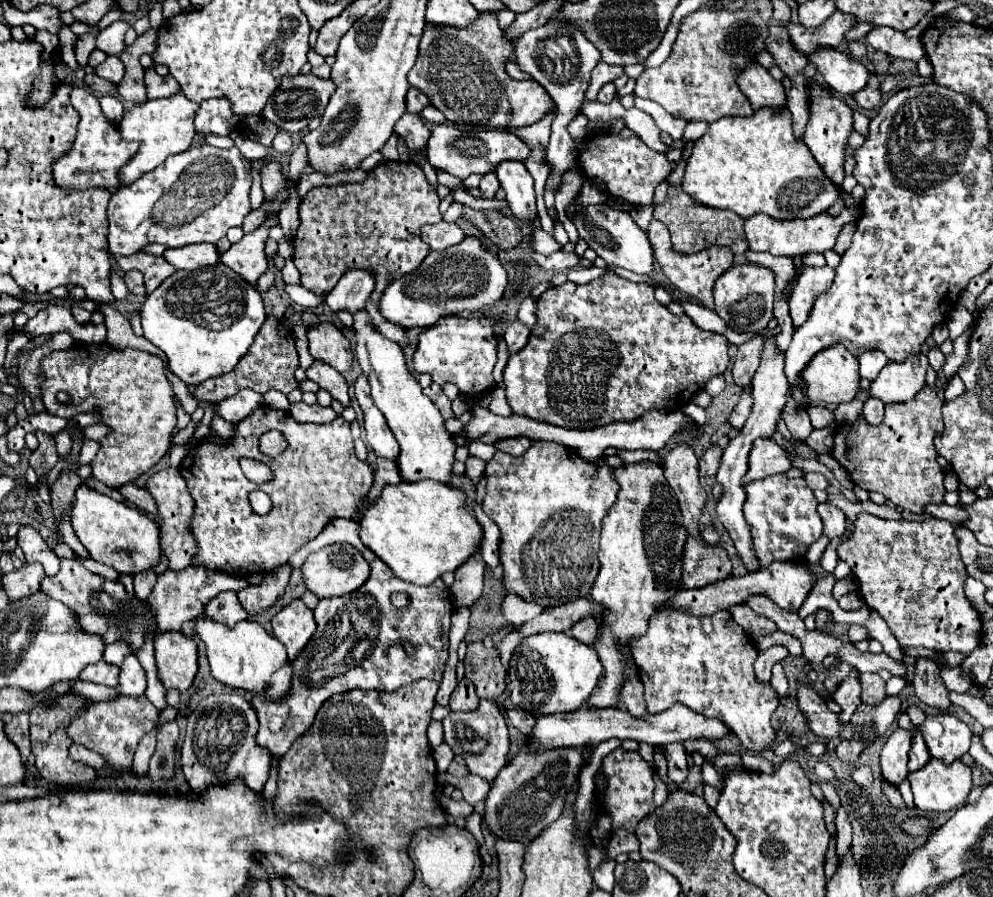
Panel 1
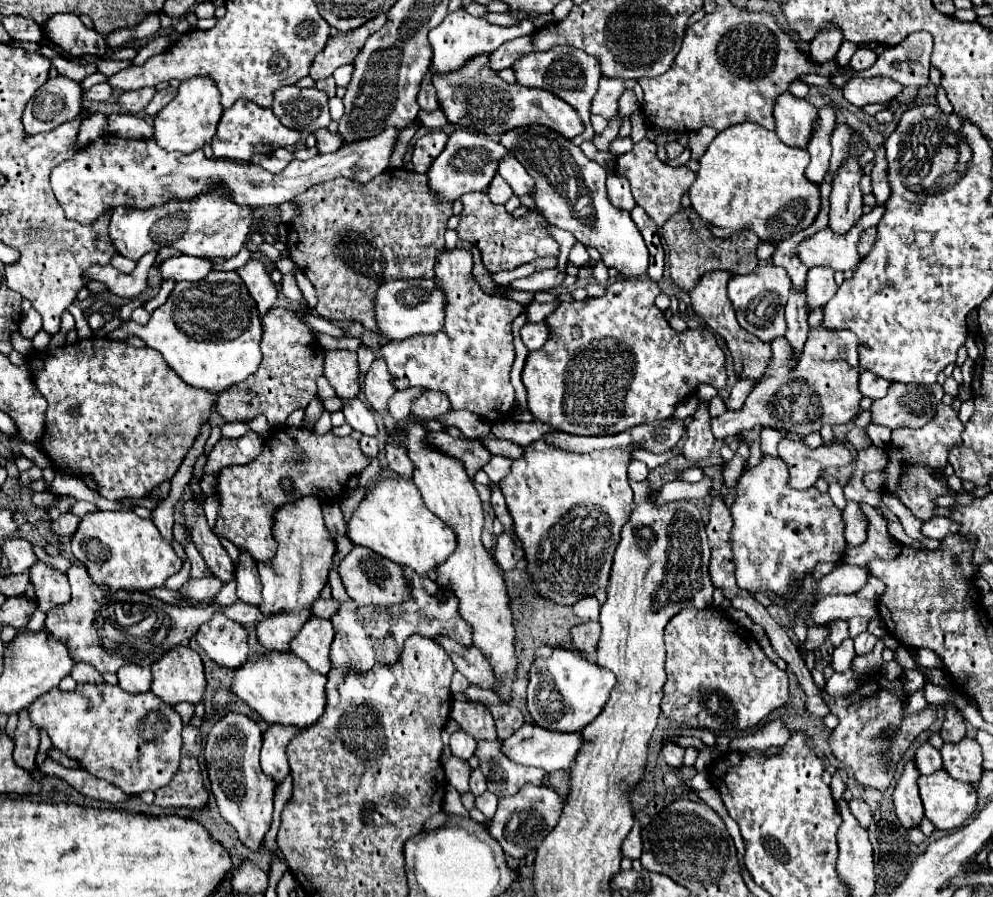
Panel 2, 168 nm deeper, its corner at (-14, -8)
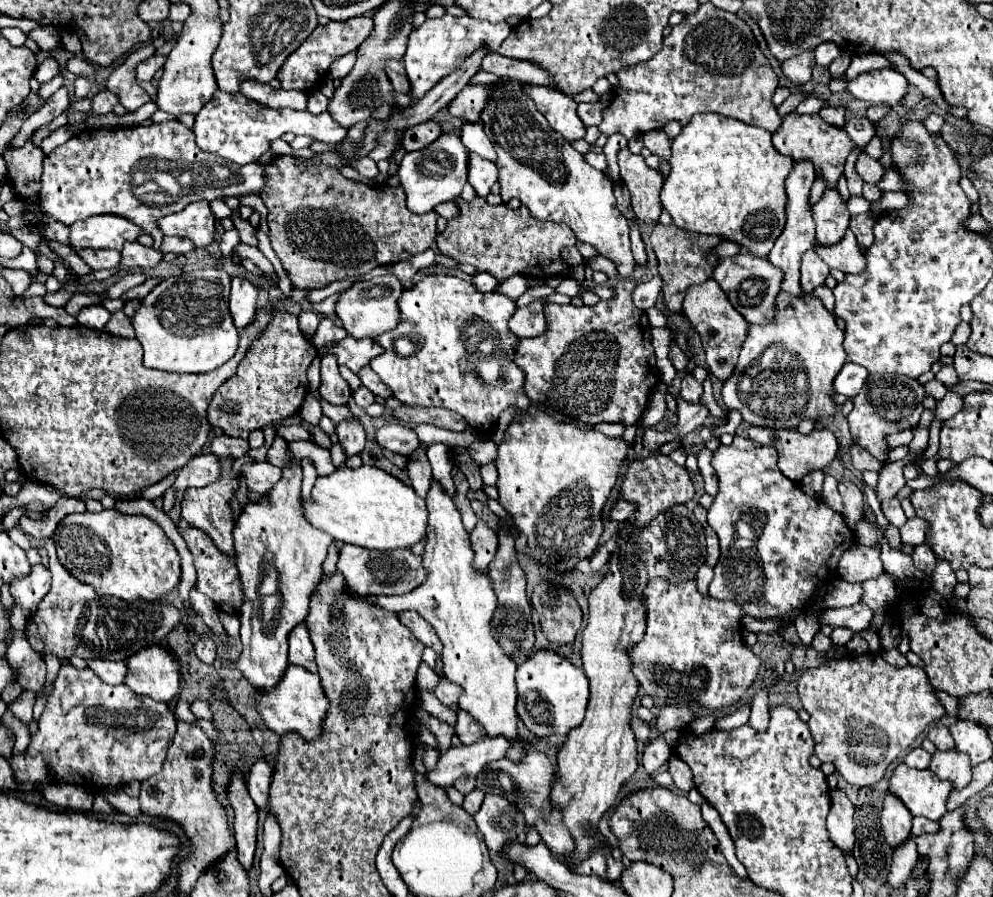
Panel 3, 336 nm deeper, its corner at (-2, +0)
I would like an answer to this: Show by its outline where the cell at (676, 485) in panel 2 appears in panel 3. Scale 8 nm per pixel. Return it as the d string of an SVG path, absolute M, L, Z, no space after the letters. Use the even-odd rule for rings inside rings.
M619 499L613 507L611 507L611 511L609 511L609 515L607 515L607 519L609 521L625 521L627 517L631 517L633 515L633 505L631 503L627 503L627 501L623 501L623 499Z

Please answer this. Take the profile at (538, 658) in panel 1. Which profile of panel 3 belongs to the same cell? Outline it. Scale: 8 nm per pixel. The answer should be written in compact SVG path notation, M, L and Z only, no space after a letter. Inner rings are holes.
M537 651L517 667L517 689L517 713L537 739L551 735L567 737L567 731L583 721L589 701L589 681L581 669L553 651Z

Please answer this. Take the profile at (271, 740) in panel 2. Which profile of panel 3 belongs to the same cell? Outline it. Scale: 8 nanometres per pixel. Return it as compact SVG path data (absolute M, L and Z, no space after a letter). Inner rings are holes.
M263 759L257 761L251 771L249 771L249 779L247 779L247 789L251 799L255 801L257 807L265 807L269 801L269 785L271 785L271 765Z

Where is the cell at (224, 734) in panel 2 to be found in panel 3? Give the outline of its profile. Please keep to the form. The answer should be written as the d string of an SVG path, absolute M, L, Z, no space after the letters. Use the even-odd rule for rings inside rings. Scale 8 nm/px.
M237 771L233 775L229 787L229 801L235 809L233 833L237 841L237 859L245 871L251 869L255 857L255 843L257 843L257 805L249 797L249 791L243 783L243 775Z

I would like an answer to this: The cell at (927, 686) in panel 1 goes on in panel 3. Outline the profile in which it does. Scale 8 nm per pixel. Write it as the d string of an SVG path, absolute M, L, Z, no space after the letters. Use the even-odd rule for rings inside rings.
M943 723L931 725L931 729L929 729L929 733L927 733L927 739L929 739L939 751L949 751L949 749L953 749L951 733L949 733L949 729L947 729Z

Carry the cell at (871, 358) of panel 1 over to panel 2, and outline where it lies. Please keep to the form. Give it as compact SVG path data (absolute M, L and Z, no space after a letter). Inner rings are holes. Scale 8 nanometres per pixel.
M863 371L861 377L859 377L859 389L863 391L865 397L871 397L871 399L881 399L887 395L887 389L889 389L889 381L887 379L879 379L877 375L873 375L871 371Z

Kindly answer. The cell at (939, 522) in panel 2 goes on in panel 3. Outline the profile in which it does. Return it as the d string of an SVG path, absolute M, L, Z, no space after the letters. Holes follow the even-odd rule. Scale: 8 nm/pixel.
M919 517L909 519L909 521L899 529L899 533L901 533L901 543L903 543L903 545L911 545L911 547L921 545L921 543L925 541L927 529L929 529L929 523L927 523L927 521L923 521L923 519L919 519Z

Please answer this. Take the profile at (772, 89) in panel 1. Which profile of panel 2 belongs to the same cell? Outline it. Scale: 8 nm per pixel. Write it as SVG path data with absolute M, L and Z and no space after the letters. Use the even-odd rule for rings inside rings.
M785 91L775 99L775 133L791 147L807 147L811 123L817 119L817 109L801 97Z

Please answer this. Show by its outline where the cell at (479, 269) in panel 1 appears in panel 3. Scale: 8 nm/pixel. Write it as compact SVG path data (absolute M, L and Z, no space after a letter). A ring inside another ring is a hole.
M379 275L363 281L355 281L335 303L335 313L343 321L343 329L351 333L355 339L377 337L383 331L393 329L399 323L397 299L403 293L403 285L393 275Z

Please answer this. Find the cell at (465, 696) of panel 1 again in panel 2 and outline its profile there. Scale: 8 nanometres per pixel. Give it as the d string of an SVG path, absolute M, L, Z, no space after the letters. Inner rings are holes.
M453 701L451 717L475 739L497 739L493 715L481 701Z

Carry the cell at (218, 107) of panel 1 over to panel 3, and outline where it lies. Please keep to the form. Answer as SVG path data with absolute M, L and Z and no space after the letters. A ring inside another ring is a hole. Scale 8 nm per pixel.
M215 91L211 101L195 115L193 131L197 135L197 145L209 153L215 153L231 163L247 165L255 163L275 139L283 133L295 133L295 135L309 135L317 141L325 143L341 143L347 137L347 129L339 127L331 115L319 113L313 115L309 111L293 111L293 109L265 109L259 103L243 97L241 93L227 95L223 91Z

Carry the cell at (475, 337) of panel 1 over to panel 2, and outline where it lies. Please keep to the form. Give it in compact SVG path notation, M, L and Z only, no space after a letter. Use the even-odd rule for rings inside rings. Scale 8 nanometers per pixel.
M443 249L435 267L435 281L447 291L447 309L445 309L445 327L435 335L415 335L409 341L399 341L395 347L383 347L381 353L395 375L395 387L399 391L407 387L427 387L431 391L447 393L453 409L469 409L485 419L503 419L511 413L515 393L509 383L511 365L515 359L511 323L523 311L523 305L507 297L485 295L475 277L471 275L471 253L467 249Z

